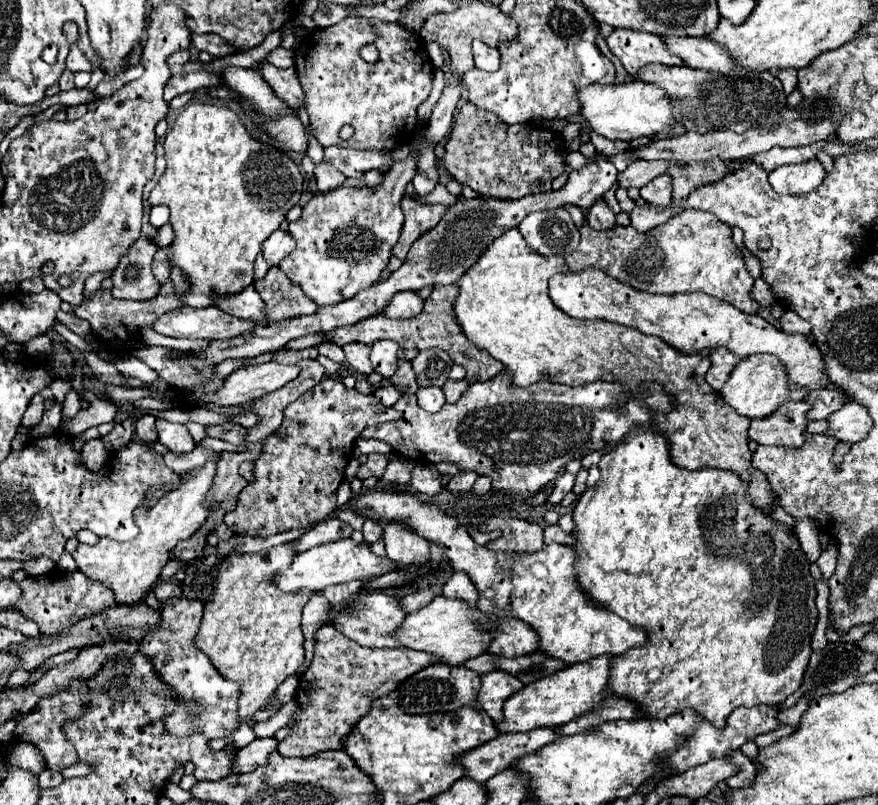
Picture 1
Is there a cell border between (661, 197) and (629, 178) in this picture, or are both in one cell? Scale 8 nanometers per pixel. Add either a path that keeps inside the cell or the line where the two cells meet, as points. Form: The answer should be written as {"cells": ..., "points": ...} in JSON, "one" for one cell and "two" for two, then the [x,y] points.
{"cells":"two","points":[[640,189],[651,183],[651,180],[654,180],[657,176],[669,173]]}

